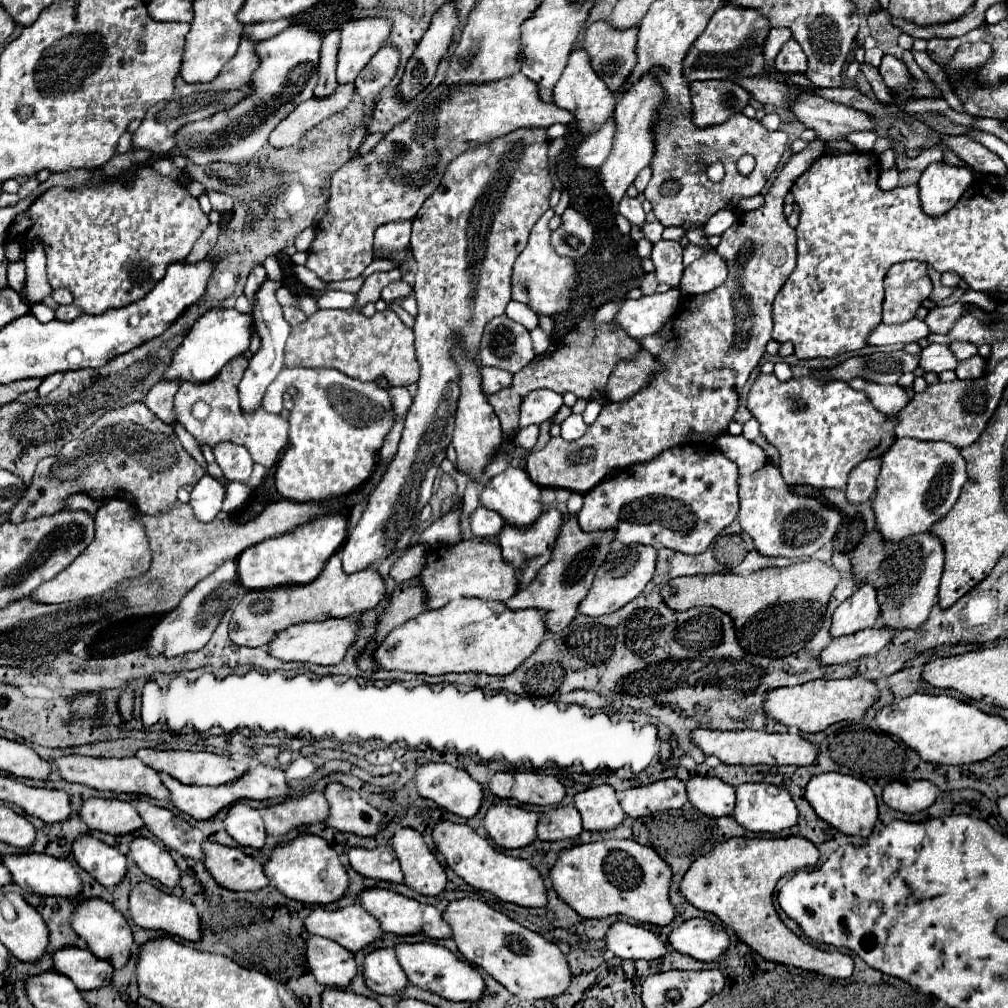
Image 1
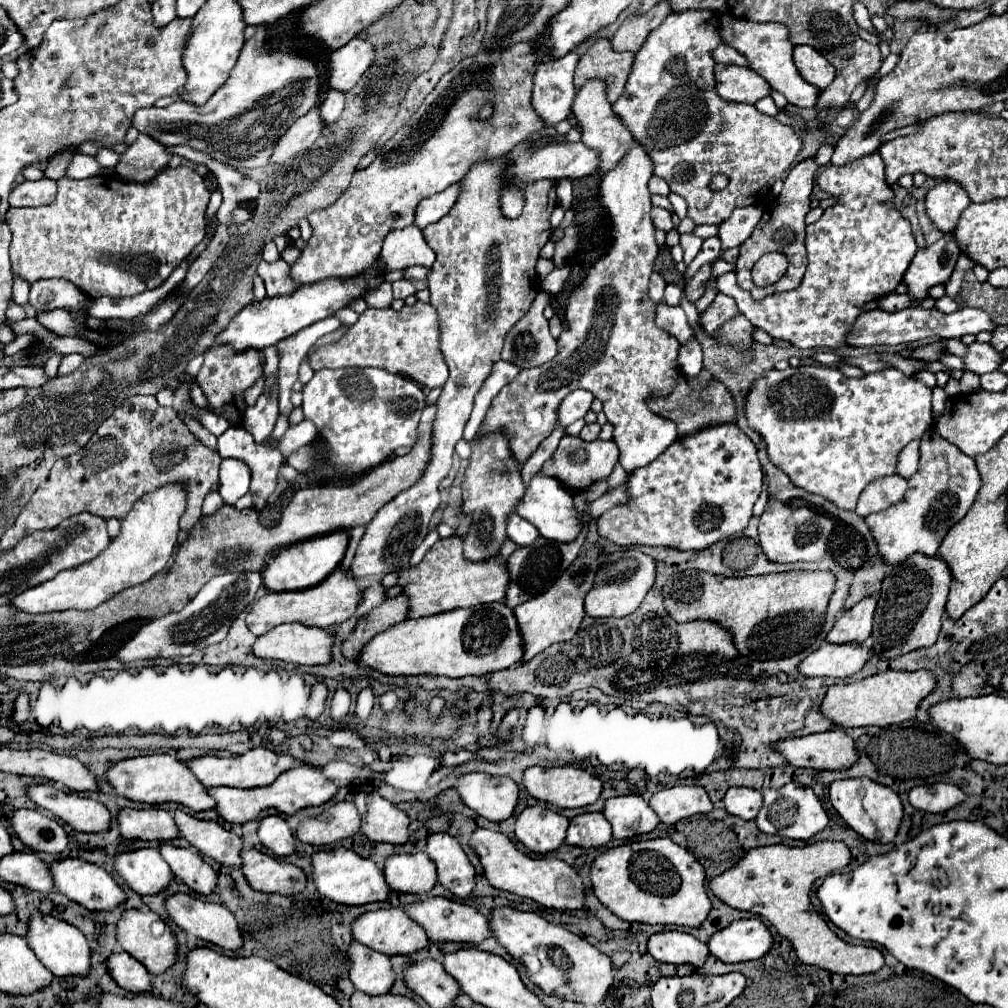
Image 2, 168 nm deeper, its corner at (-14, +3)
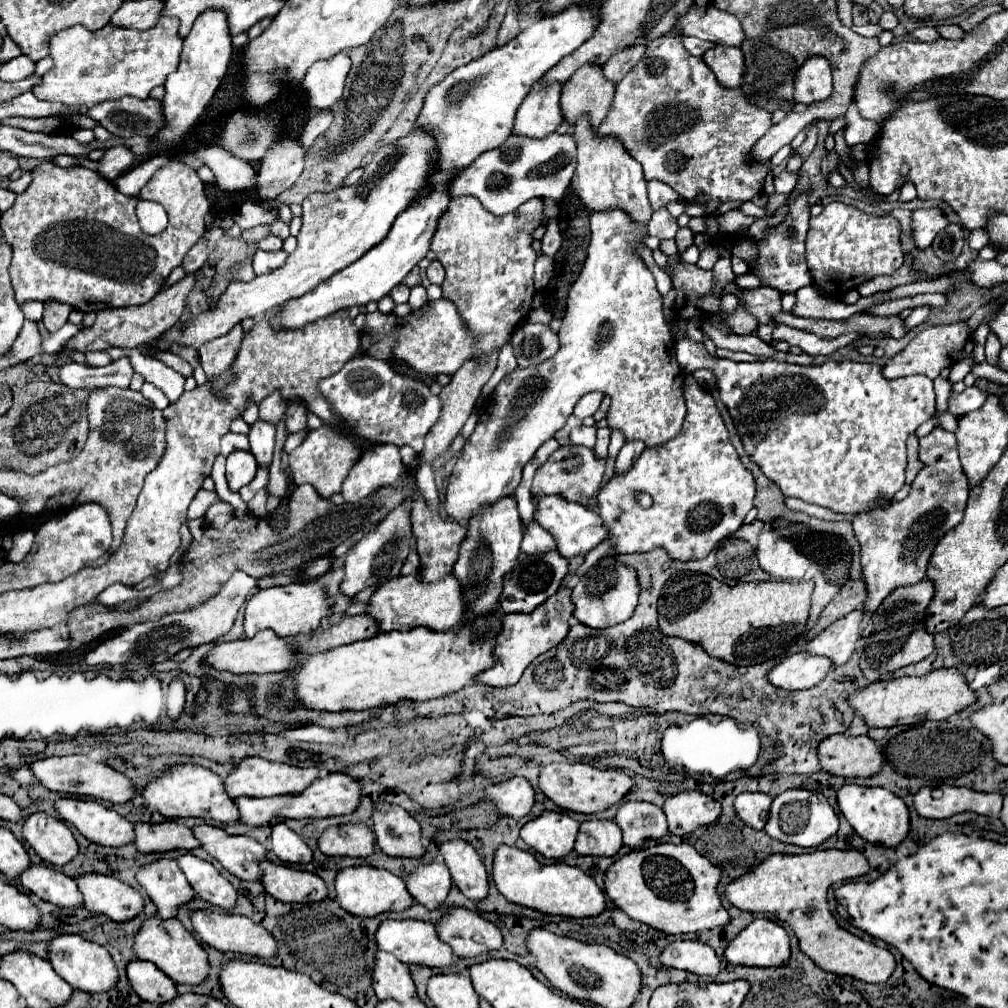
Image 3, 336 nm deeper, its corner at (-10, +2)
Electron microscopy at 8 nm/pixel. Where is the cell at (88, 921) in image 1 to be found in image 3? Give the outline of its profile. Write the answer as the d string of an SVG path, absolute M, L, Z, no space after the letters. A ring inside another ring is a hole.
M159 916L143 922L143 928L135 936L135 954L139 960L153 962L177 984L203 984L209 976L209 958L205 948L193 938L193 934L177 920L163 920Z

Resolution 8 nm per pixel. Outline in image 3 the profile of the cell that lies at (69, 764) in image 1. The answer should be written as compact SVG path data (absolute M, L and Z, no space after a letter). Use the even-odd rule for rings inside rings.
M183 764L173 766L163 772L161 778L155 778L145 788L145 800L147 804L155 806L165 818L203 818L203 820L217 820L217 822L237 822L239 810L235 808L235 802L231 796L227 796L223 780L213 774L207 768L195 766L195 764Z

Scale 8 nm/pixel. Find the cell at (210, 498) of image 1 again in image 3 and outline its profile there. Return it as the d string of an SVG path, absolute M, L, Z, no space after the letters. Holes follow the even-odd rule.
M235 450L231 452L231 456L227 456L227 482L233 492L249 484L255 478L255 472L257 472L257 464L251 452Z

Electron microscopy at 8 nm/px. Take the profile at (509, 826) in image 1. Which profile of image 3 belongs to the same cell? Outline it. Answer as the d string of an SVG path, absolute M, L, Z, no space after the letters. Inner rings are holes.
M543 812L539 818L527 822L521 828L521 838L529 848L545 858L565 858L573 852L579 822L565 812Z

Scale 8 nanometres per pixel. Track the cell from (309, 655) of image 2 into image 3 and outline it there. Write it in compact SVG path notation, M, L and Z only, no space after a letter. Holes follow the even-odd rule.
M259 632L253 638L235 640L235 642L219 642L215 644L203 658L203 662L215 670L227 670L231 674L267 674L267 672L285 672L293 668L297 660L297 652L291 650L291 644L285 638L275 636L273 632Z

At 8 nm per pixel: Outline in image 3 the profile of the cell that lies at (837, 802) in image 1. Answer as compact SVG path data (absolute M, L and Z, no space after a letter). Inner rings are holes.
M847 784L837 792L837 804L853 830L869 844L881 844L887 848L899 846L909 834L909 810L905 802L885 788L865 788Z

